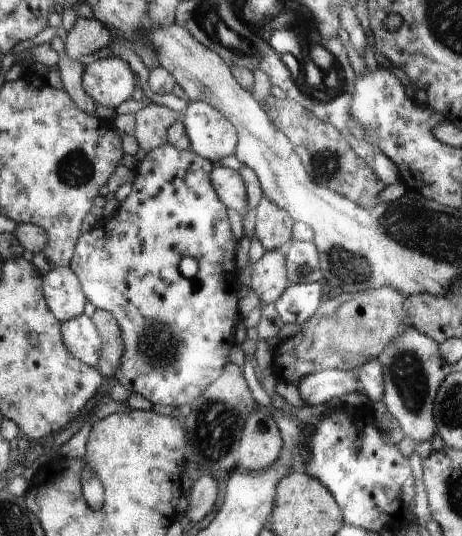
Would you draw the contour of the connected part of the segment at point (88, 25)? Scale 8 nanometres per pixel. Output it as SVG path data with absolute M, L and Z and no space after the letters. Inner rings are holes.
M78 17L75 25L65 39L65 54L75 61L107 48L107 43L112 43L112 33L108 27L103 27L97 18Z

